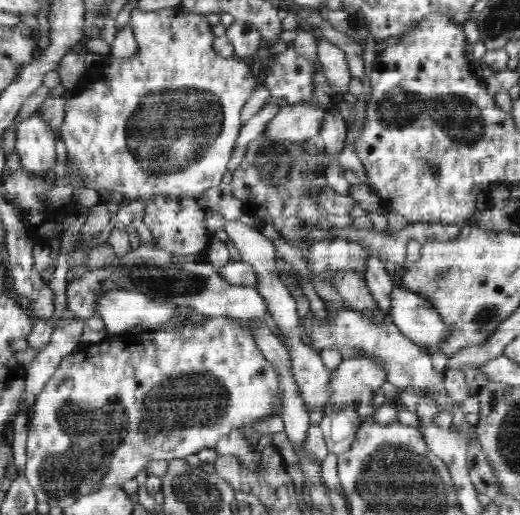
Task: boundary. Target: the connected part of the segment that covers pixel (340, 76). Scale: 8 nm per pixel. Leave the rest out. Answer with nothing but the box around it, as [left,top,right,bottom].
[317,37,352,94]

